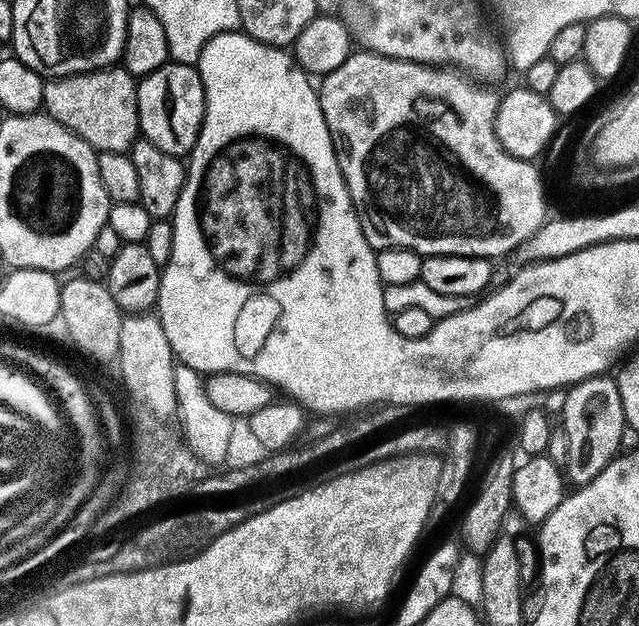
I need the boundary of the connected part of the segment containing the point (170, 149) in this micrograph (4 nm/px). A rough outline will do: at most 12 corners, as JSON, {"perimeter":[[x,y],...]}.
{"perimeter":[[191,63],[139,80],[140,135],[187,156],[204,124]]}

